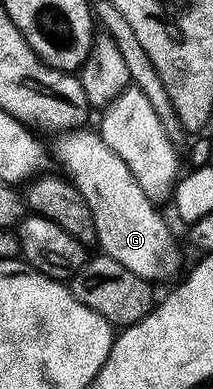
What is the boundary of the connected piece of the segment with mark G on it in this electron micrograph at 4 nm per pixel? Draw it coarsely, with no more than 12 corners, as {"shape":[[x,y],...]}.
{"shape":[[90,128],[52,146],[97,245],[158,284],[182,266],[159,207]]}

